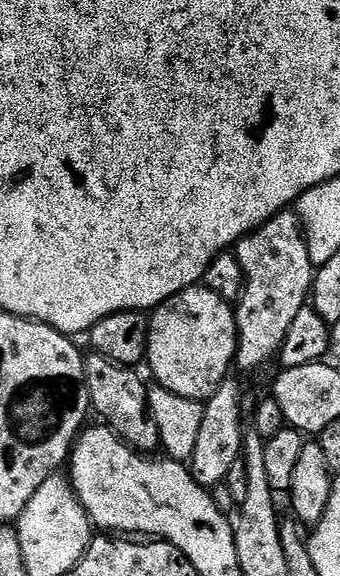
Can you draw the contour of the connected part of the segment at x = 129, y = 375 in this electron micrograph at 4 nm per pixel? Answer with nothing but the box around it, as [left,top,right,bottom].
[84,355,160,454]

